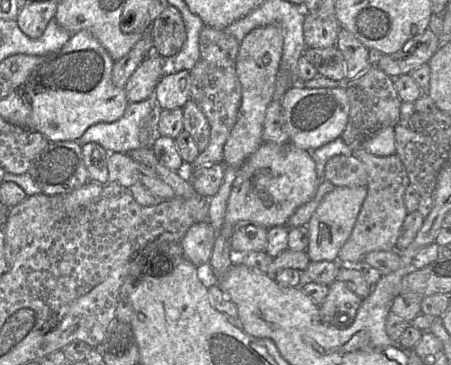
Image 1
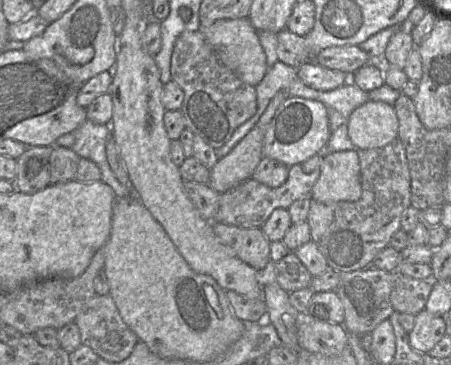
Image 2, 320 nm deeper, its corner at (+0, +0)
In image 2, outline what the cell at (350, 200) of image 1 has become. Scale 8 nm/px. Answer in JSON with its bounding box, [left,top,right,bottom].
[309,150,362,203]

